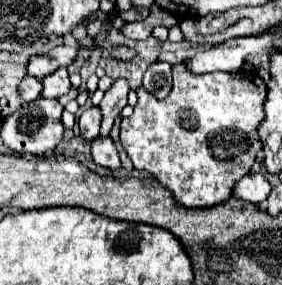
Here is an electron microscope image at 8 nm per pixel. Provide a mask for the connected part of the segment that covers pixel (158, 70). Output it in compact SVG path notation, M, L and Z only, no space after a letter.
M155 61L147 69L143 77L143 87L145 91L153 93L157 99L165 99L171 91L171 65L165 61Z

